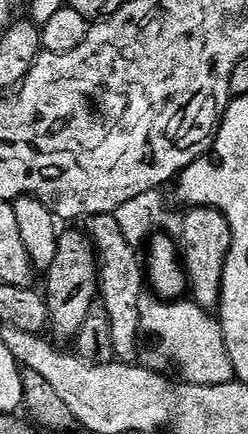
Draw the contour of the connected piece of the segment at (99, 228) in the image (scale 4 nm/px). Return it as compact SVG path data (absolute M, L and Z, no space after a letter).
M103 213L87 222L86 232L96 249L98 266L98 301L110 315L110 339L114 339L114 357L120 363L132 363L141 356L142 334L138 303L146 295L146 269L137 246L127 242L127 237L118 227L115 213Z

